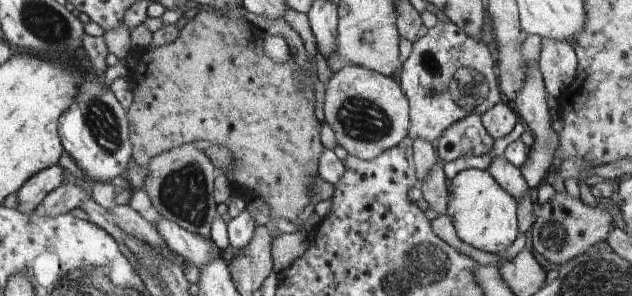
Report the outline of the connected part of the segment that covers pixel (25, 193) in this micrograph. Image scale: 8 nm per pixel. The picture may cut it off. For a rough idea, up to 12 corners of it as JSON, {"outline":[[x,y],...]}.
{"outline":[[58,164],[33,175],[17,191],[16,209],[33,213],[63,184]]}

